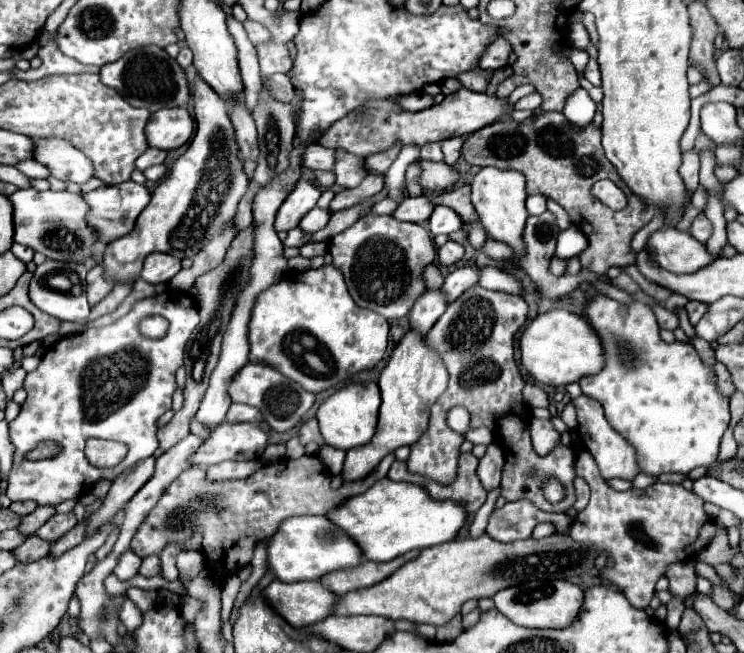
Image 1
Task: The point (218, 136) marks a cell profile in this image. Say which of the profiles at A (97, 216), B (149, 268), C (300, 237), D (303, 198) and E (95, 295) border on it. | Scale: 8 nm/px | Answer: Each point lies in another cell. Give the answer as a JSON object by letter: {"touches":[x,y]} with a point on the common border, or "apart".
{"A":{"touches":[134,223]},"B":{"touches":[157,252]},"C":"apart","D":"apart","E":{"touches":[105,272]}}

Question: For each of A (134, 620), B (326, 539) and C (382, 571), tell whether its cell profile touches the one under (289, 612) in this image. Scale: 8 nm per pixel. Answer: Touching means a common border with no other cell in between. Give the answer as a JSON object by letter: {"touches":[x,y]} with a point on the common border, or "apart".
{"A":"apart","B":{"touches":[296,581]},"C":{"touches":[328,588]}}

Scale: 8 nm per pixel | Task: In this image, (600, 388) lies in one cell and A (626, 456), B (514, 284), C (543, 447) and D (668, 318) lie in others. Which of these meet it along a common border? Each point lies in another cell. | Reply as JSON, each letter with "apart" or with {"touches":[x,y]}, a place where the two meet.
{"A":{"touches":[613,427]},"B":"apart","C":"apart","D":{"touches":[655,315]}}

